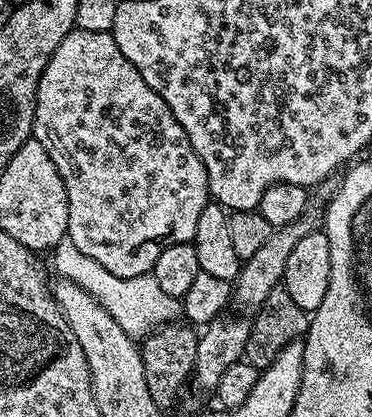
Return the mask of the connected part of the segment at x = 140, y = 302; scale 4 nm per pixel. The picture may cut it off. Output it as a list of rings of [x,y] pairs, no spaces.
[[[69,236],[62,238],[60,244],[54,247],[52,257],[54,257],[54,266],[58,269],[57,277],[67,278],[80,284],[80,288],[87,290],[105,308],[108,316],[112,316],[116,320],[116,324],[120,324],[120,328],[124,328],[124,332],[128,332],[135,340],[145,338],[159,326],[164,326],[179,317],[179,299],[168,296],[168,292],[163,292],[160,284],[156,284],[153,273],[131,278],[112,276],[112,272],[108,272],[108,268],[96,264],[96,260],[92,260],[92,256],[84,256],[84,252],[80,252],[80,248],[76,248],[76,244],[72,244]]]

